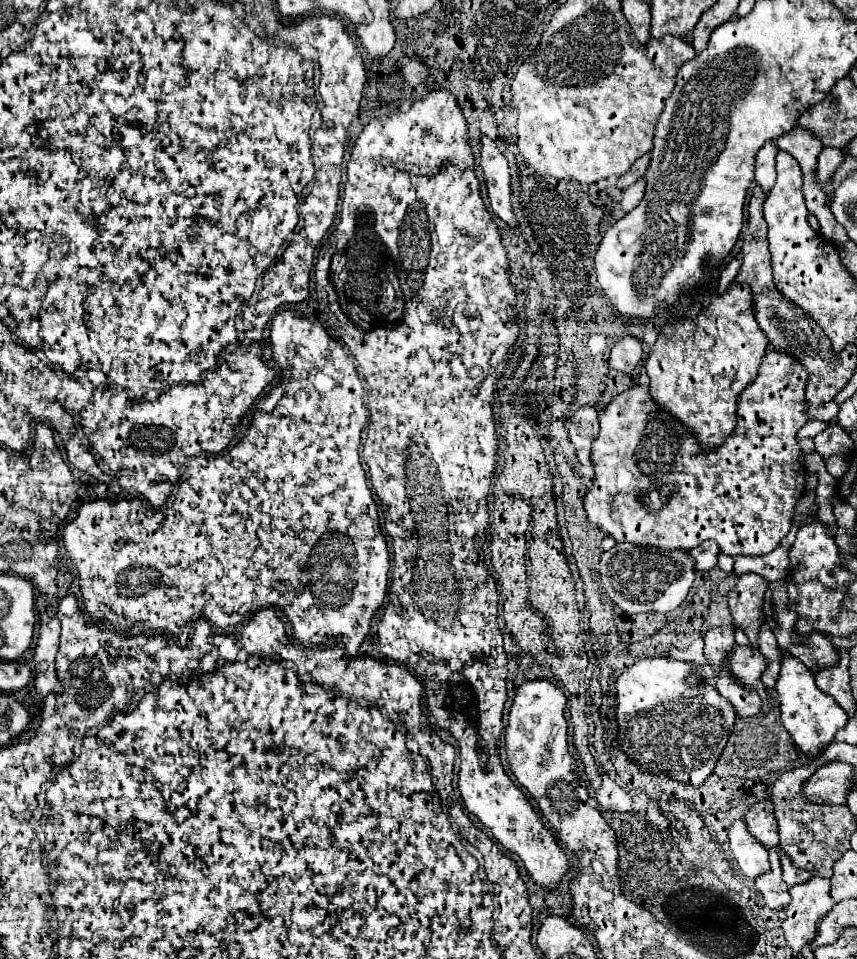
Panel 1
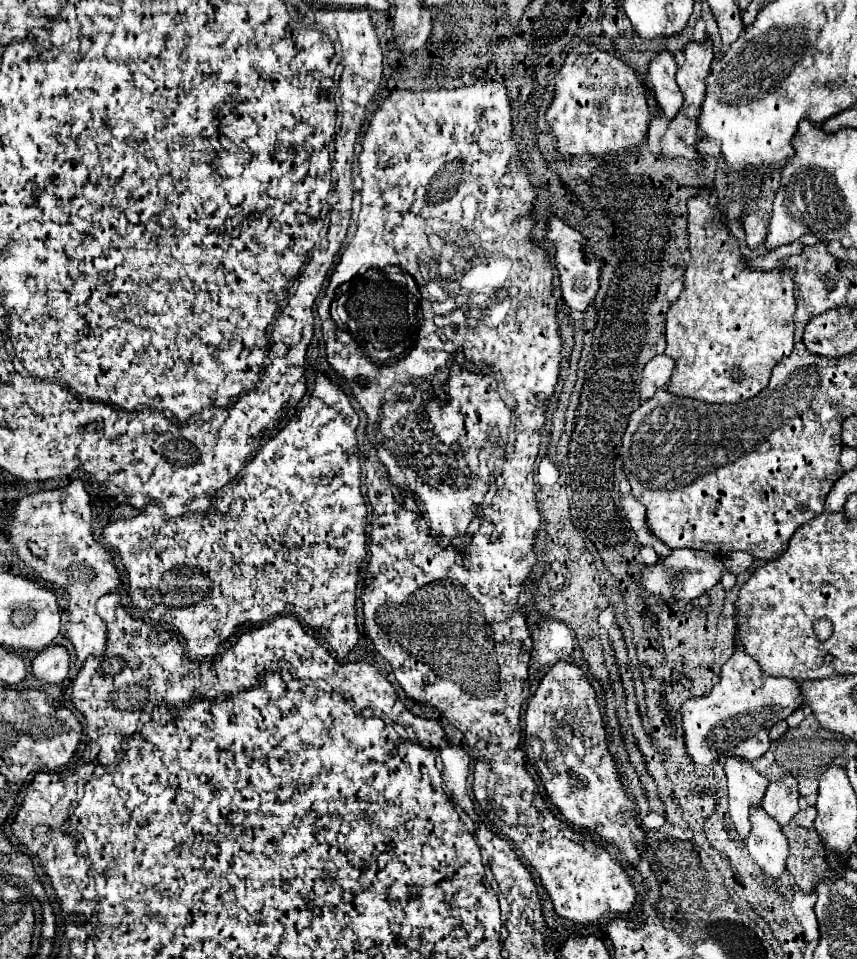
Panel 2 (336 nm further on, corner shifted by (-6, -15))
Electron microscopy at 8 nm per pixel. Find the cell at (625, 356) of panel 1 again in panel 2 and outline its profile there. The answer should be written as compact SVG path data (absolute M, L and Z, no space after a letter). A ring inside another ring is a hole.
M666 354L654 356L654 360L648 362L644 368L644 378L640 384L642 400L652 398L658 388L664 388L670 382L674 368L676 368L676 362L670 356L666 356Z

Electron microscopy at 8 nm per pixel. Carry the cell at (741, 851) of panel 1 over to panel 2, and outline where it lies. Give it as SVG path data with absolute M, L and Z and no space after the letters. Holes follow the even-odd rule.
M728 756L724 760L724 772L728 778L728 798L730 798L730 816L742 838L750 832L750 806L760 804L764 798L768 780L756 772L748 760Z

